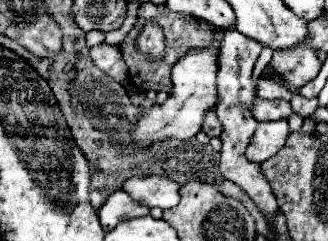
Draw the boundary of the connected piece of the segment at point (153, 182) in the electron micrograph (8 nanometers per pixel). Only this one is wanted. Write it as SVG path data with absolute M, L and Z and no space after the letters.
M162 175L132 177L124 183L124 191L138 203L146 207L172 209L180 203L180 185Z

